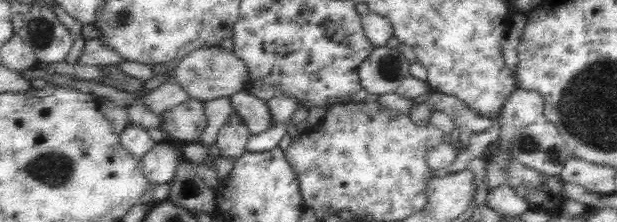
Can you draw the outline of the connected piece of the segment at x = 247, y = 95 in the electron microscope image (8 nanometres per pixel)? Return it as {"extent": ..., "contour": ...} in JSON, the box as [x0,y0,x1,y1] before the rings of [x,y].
{"extent":[231,90,273,133],"contour":[[[247,90],[231,95],[233,111],[243,117],[251,133],[265,131],[273,125],[273,113],[267,100]]]}

